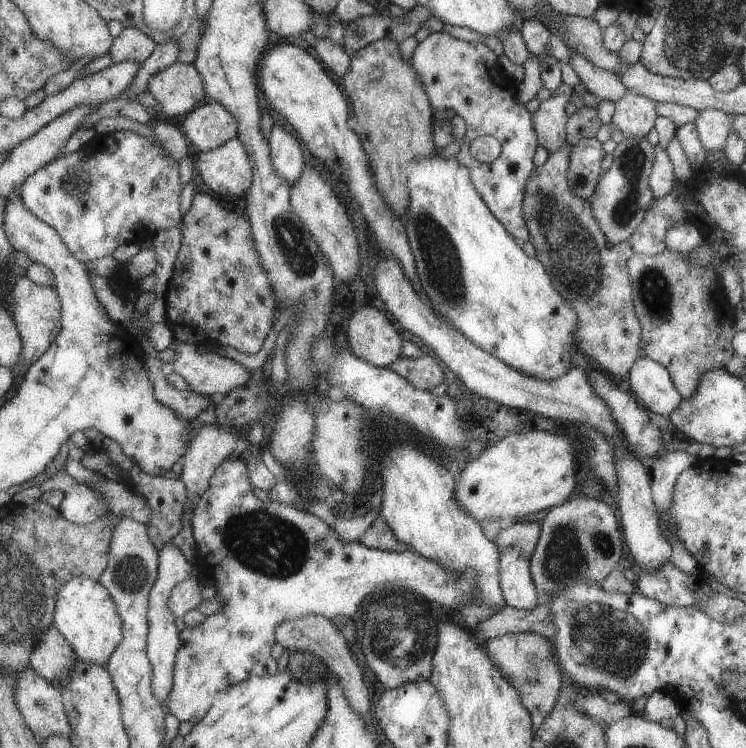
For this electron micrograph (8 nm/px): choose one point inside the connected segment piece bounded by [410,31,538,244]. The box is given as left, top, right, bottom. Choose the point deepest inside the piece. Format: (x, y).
(464, 76)

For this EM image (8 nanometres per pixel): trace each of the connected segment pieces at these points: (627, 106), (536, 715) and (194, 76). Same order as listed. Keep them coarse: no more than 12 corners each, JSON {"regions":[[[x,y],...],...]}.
{"regions":[[[625,91],[611,123],[643,138],[658,118],[653,99]],[[550,640],[482,641],[539,728],[562,685]],[[178,60],[153,74],[147,92],[175,118],[203,100],[197,69]]]}

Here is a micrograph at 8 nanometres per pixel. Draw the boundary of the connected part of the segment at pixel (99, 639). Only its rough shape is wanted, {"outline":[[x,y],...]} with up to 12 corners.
{"outline":[[98,580],[61,586],[52,624],[78,660],[107,664],[124,638]]}

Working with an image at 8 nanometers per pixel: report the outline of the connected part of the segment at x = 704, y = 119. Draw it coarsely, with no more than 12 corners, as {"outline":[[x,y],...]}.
{"outline":[[715,108],[698,111],[694,125],[705,152],[722,148],[730,115]]}

